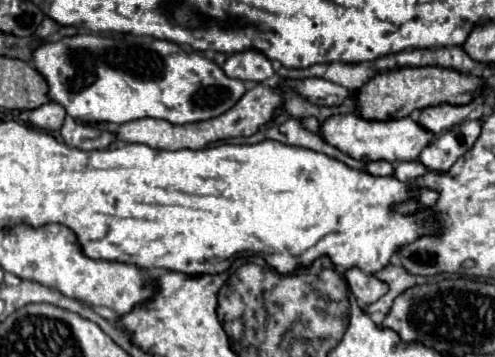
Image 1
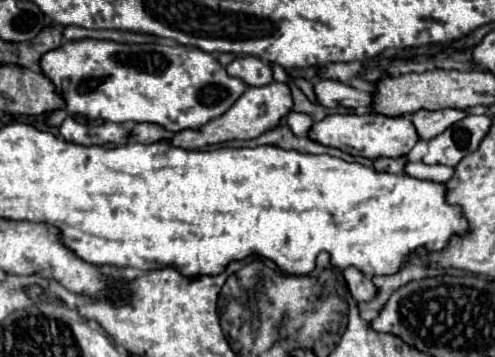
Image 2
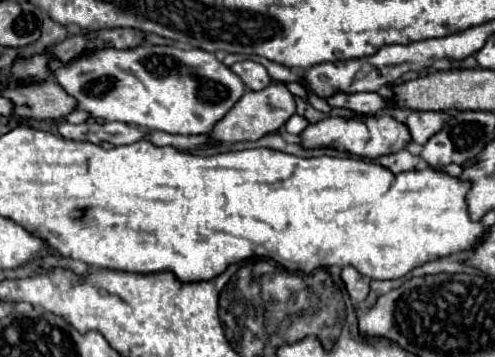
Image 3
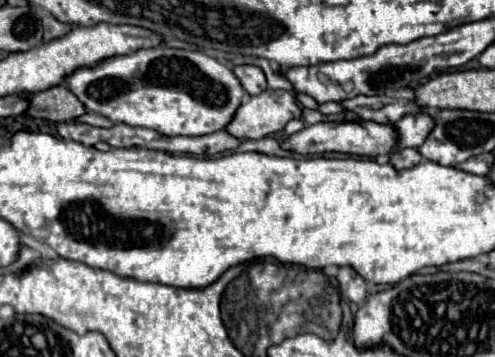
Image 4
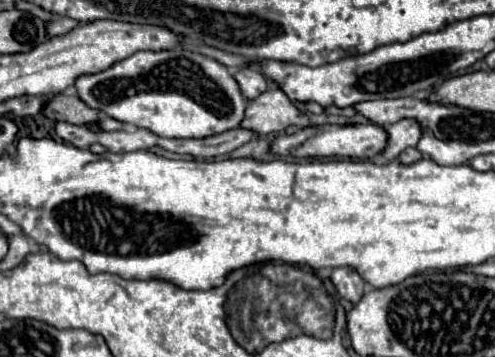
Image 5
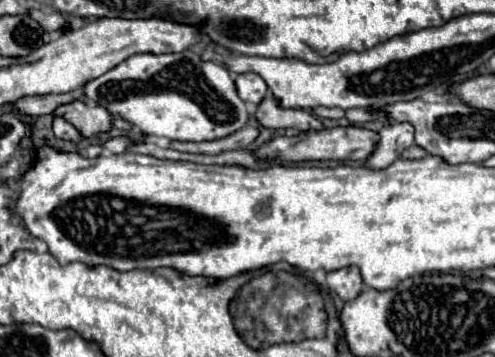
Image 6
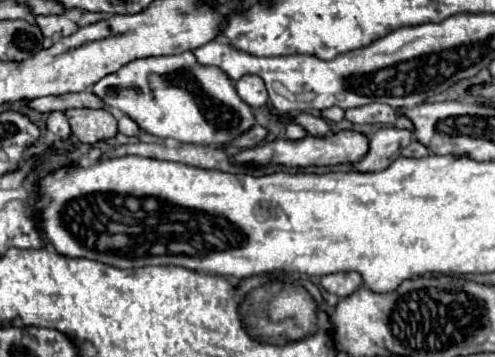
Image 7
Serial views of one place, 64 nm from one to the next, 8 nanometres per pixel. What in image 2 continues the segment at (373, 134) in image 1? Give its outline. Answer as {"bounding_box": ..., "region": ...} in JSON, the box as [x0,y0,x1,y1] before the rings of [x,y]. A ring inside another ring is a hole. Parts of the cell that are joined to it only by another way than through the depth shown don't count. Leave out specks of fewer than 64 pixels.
{"bounding_box":[308,112,418,160],"region":[[[366,112],[364,116],[356,116],[356,114],[326,116],[324,120],[316,122],[310,128],[308,138],[316,140],[318,144],[340,148],[342,152],[348,152],[352,156],[364,156],[370,160],[376,160],[380,156],[388,156],[388,158],[406,156],[410,152],[410,148],[418,142],[416,130],[410,120],[406,120],[402,116],[396,116],[396,118],[384,116],[380,112]]]}

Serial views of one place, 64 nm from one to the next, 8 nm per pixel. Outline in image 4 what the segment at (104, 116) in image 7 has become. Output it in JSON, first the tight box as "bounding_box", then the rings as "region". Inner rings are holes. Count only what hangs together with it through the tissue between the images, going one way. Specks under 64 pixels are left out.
{"bounding_box":[26,86,86,122],"region":[[[64,86],[38,92],[30,100],[32,102],[26,114],[34,118],[44,118],[50,122],[72,122],[86,114],[84,104],[80,104],[80,100],[76,100],[76,96],[72,96],[72,92],[68,92]]]}

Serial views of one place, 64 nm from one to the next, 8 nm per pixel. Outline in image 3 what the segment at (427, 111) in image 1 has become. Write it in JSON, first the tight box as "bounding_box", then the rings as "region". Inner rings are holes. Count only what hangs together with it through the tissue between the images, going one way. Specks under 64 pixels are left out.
{"bounding_box":[406,110,450,144],"region":[[[414,110],[406,120],[406,128],[410,132],[410,140],[416,144],[426,144],[426,140],[436,134],[446,122],[450,120],[448,114],[444,112],[420,112]]]}

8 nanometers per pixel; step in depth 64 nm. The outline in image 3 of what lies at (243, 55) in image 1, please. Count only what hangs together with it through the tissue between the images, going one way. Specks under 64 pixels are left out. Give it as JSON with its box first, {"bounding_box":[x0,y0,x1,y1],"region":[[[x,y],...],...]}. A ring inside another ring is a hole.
{"bounding_box":[230,60,270,92],"region":[[[242,60],[242,62],[236,62],[232,68],[230,68],[236,76],[242,78],[244,86],[252,92],[258,92],[260,88],[266,88],[270,84],[270,76],[266,72],[266,68],[258,62],[252,62],[252,60]]]}

